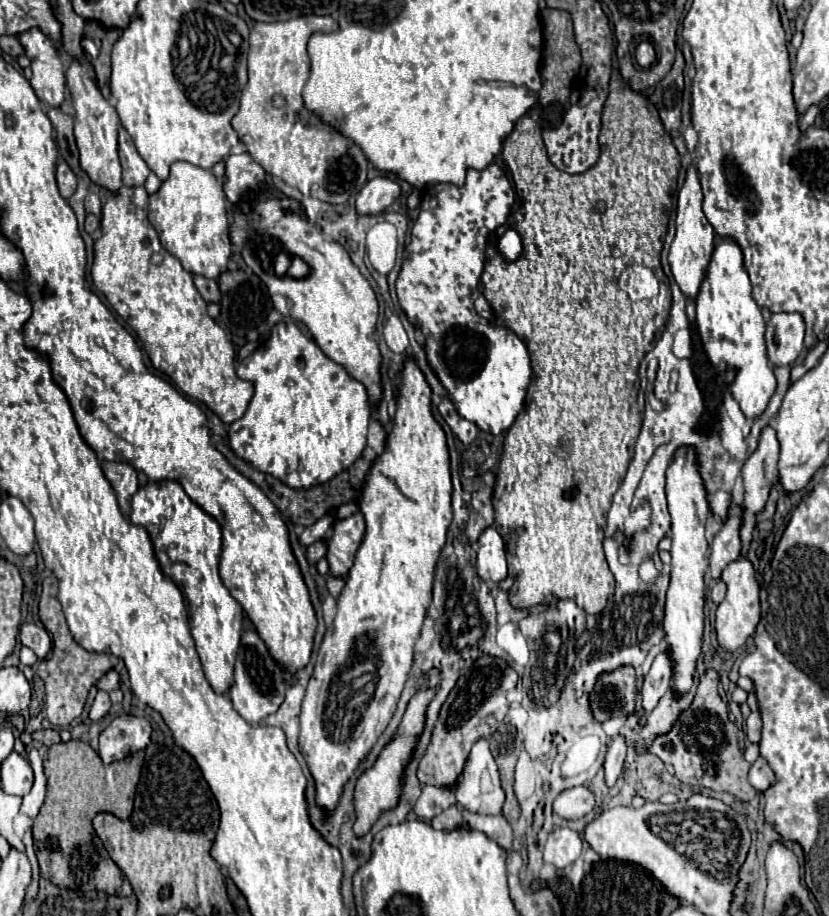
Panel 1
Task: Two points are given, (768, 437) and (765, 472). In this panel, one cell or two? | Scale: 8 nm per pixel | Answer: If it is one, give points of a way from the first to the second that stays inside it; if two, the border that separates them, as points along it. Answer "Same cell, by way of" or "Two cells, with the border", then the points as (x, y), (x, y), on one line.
Same cell, by way of (768, 471)

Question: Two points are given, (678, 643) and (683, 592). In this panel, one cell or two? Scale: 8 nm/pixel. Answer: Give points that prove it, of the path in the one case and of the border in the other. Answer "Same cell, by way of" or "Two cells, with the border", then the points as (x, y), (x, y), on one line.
Same cell, by way of (682, 618)

